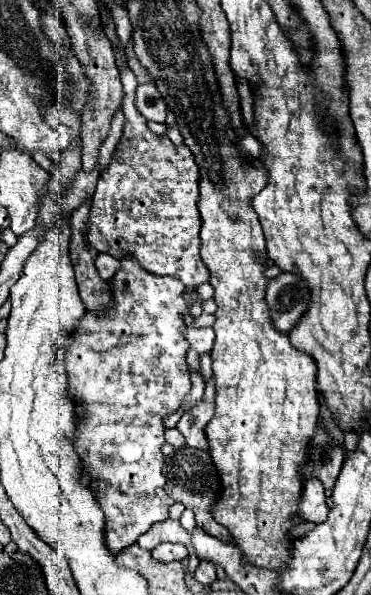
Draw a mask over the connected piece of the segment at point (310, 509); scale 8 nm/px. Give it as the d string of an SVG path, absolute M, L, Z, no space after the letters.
M308 478L300 500L300 518L304 518L306 522L320 524L326 520L326 516L328 516L328 506L326 506L324 486L318 478Z

